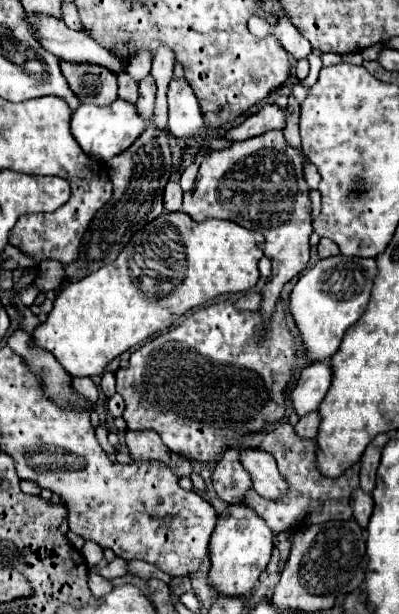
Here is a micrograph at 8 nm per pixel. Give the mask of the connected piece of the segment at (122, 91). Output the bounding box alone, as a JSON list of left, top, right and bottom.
[119,74,137,102]

